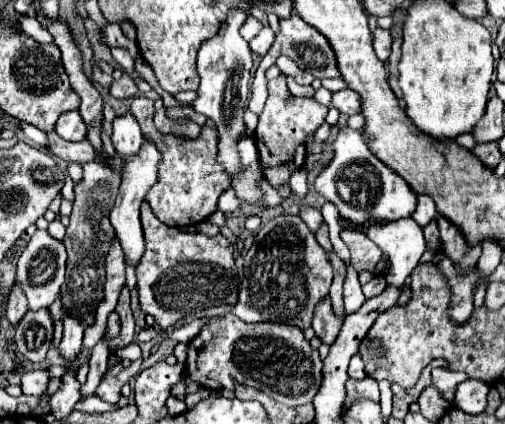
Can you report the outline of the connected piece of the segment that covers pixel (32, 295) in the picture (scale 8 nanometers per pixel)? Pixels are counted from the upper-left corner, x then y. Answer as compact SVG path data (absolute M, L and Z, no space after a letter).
M36 230L34 236L30 238L28 246L24 248L22 256L18 258L18 276L16 282L22 284L30 310L34 308L44 308L54 302L54 298L60 294L60 288L66 280L66 248L60 240L52 238L48 230Z

